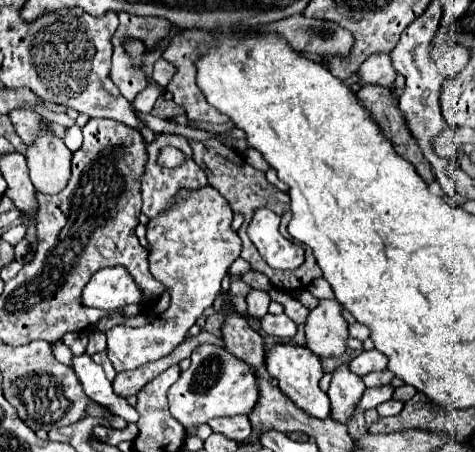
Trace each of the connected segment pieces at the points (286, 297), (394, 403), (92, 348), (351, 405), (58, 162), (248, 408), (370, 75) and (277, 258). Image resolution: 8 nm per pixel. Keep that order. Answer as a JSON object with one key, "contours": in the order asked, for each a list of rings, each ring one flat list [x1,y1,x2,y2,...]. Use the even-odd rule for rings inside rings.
{"contours":[[[272,288,272,290,270,290,270,296,272,296,272,300,276,300,276,302,280,302,280,304,284,306,284,314,286,314,288,318,292,318,296,324,304,324,304,322,306,322,310,310,304,308,296,298,292,298,290,292]],[[388,400,388,402,382,402,380,406,376,406,376,410,378,410,378,414,380,416,394,416,394,414,398,414,400,410,402,410,402,402,398,402,398,400]],[[92,332,88,338,88,346,86,346,86,354,96,354,100,350,106,348,106,334,104,332]],[[348,364,340,366,334,372,334,378,332,378,330,388,328,388,332,420,346,424,352,418,352,414,354,414,354,410,356,410,362,394,364,394,364,388,366,386,360,380,360,376,352,374,348,370]],[[42,130,36,144,28,148,26,154,30,180,42,194,58,194,64,190,70,178,72,152,66,148,64,140,56,138,48,130]],[[200,346,192,354,190,368,184,370,168,390,168,402,172,416,186,428,188,436,194,436,196,428,206,424,210,418,250,414,258,402,256,378,252,368,232,356,226,348]],[[374,54,358,68,358,84,378,84,378,86,392,86,396,78,396,70,388,54]],[[258,208,248,226,248,236,268,266,294,270,304,262,304,248,280,234,280,216,268,208]]]}

